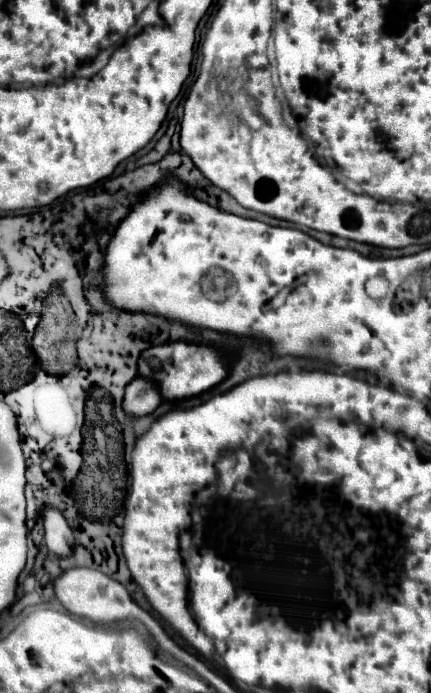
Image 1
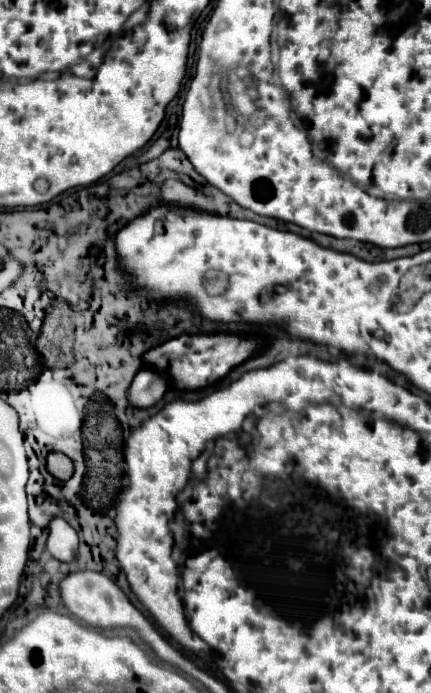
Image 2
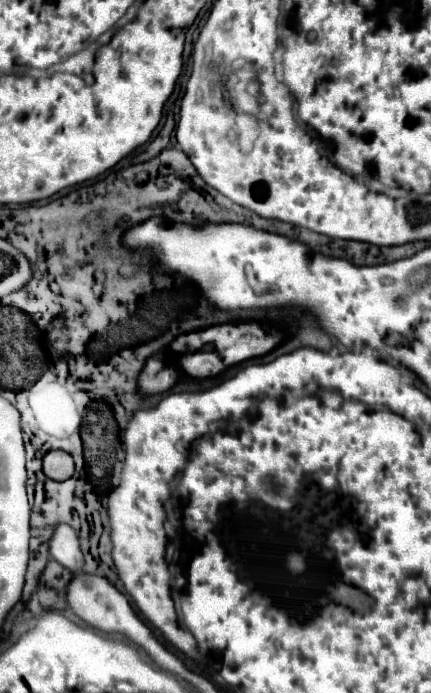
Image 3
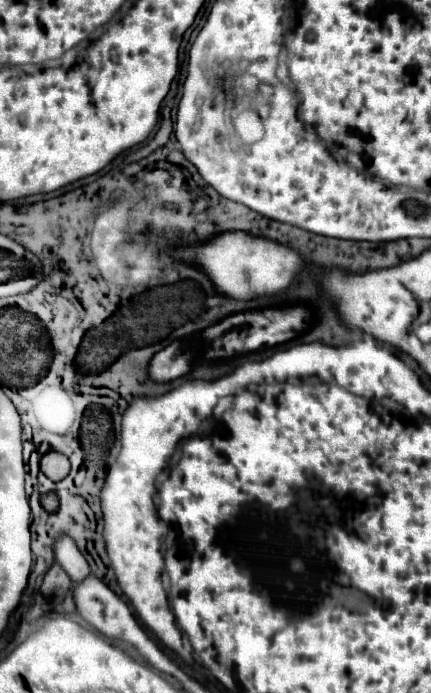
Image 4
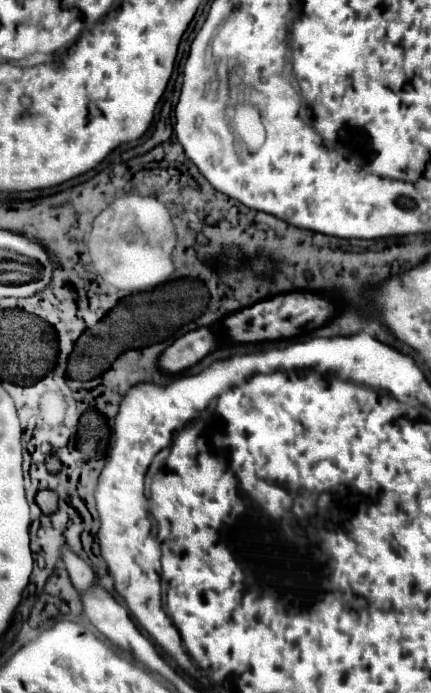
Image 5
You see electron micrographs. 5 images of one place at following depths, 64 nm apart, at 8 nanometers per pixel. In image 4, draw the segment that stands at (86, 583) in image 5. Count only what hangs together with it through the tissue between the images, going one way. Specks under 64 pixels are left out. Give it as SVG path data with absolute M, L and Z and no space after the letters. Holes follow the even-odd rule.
M60 536L60 538L56 540L54 556L56 556L56 562L66 570L66 574L72 578L74 584L78 584L80 580L86 580L86 578L92 574L90 568L88 568L86 558L84 558L82 552L76 548L74 540L68 538L68 536Z

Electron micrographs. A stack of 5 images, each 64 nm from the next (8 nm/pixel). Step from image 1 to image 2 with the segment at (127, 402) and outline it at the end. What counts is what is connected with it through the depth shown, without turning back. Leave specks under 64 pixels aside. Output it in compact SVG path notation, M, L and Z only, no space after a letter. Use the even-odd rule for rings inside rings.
M142 368L130 386L128 398L134 406L148 408L156 404L168 388L170 388L170 380L166 372L158 372L154 368Z

